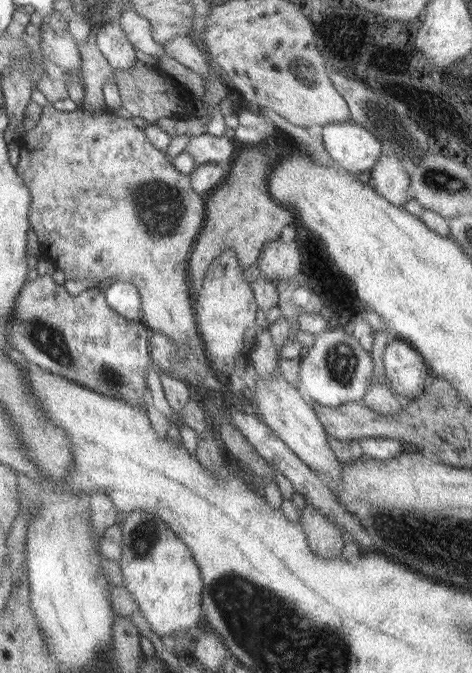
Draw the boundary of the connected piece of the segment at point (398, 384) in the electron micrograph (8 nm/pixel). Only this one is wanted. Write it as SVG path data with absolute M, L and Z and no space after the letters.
M392 337L387 344L382 360L384 369L386 369L388 384L396 394L399 393L401 395L402 400L404 398L407 401L412 398L423 397L426 392L426 378L431 376L431 372L427 368L424 358L410 344L397 337Z

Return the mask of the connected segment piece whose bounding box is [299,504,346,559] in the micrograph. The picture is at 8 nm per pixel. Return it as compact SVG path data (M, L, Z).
M306 504L300 513L300 525L314 548L314 555L323 559L335 559L340 556L346 540L334 521L328 515L320 513L320 509L316 509L314 505Z

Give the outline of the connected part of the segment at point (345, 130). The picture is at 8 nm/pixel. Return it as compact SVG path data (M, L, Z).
M356 122L324 125L321 134L326 152L348 173L370 170L383 155L380 140Z

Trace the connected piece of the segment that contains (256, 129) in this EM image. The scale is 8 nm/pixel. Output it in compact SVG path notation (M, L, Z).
M249 108L242 110L237 116L239 124L234 129L234 136L244 144L258 145L264 138L272 136L276 130L272 121L260 113L254 114Z

